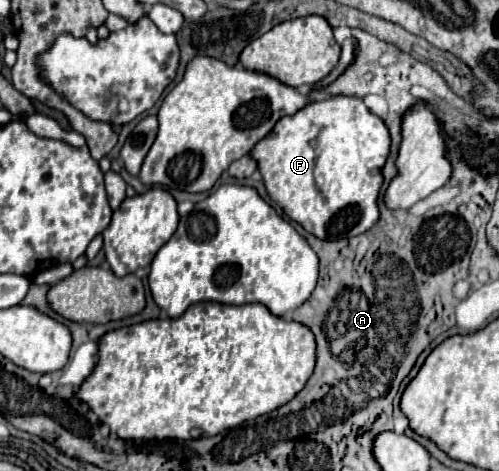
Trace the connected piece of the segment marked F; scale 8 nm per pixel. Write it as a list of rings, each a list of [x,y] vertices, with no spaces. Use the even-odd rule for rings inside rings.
[[[333,95],[299,109],[295,115],[285,115],[253,149],[251,157],[263,175],[267,195],[285,211],[285,215],[317,239],[337,241],[365,233],[377,219],[377,195],[381,189],[381,167],[389,155],[391,137],[381,117],[369,113],[363,99],[349,95]]]

